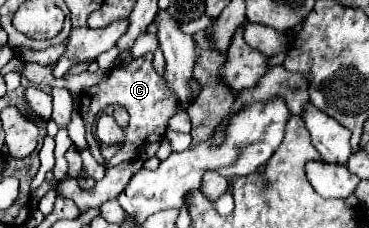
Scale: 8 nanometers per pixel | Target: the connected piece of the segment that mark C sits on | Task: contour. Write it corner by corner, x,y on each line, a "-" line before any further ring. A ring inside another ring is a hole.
147,52
145,56
131,60
127,66
115,66
101,84
91,86
87,92
83,92
81,104
83,104
81,106
81,116
83,116
85,124
89,150
96,161
104,166
107,166
109,162
111,162
111,166
115,166
115,164
121,164
125,160
135,160
145,144
157,142
157,140
163,138
169,118
179,110
177,98
173,98
173,94
169,94
169,86
165,86
165,80
153,68
153,52
-
113,104
123,106
129,112
131,122
129,122
129,128
125,132
125,146
108,162
101,154
100,144
95,138
92,128
95,116
103,108
113,106

